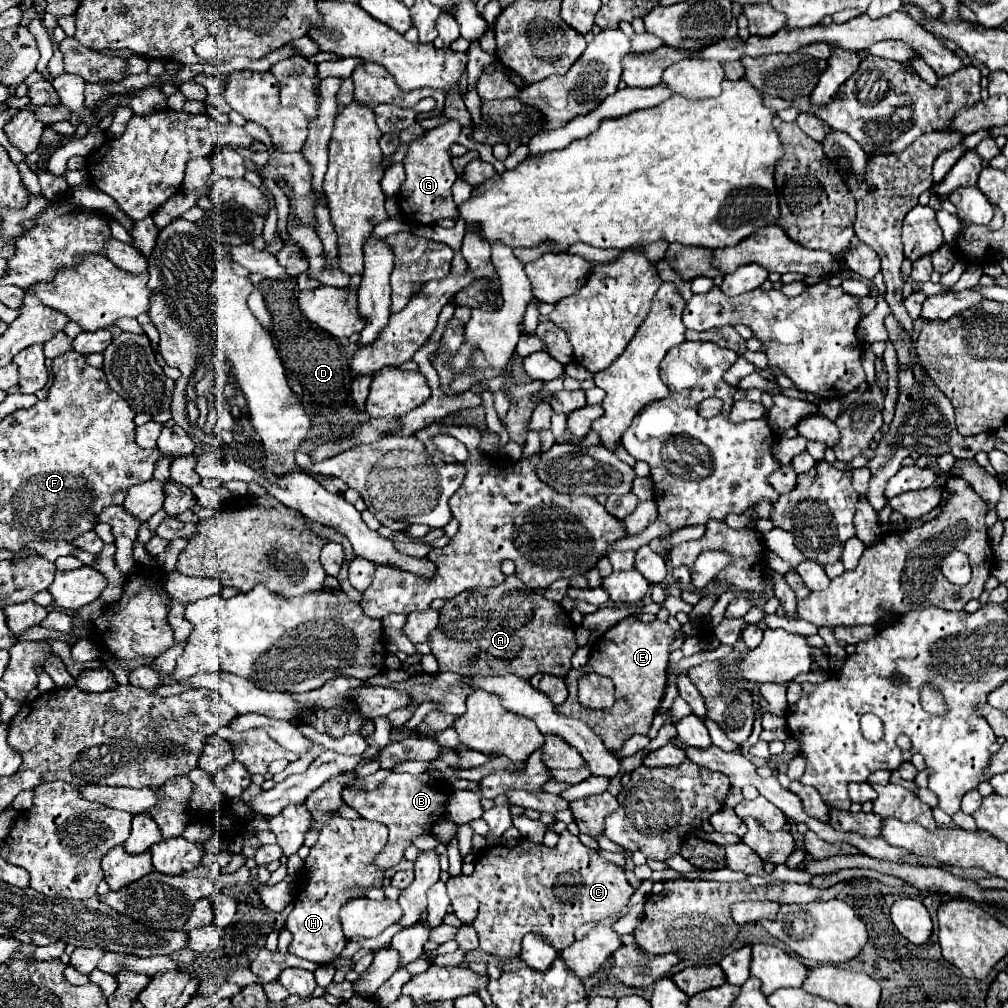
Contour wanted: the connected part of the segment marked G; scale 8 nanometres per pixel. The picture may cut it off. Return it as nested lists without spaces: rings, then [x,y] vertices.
[[[448,121],[436,129],[426,131],[422,137],[410,143],[408,155],[402,161],[406,169],[406,181],[400,187],[398,205],[404,221],[420,223],[420,225],[434,225],[440,219],[458,219],[458,207],[452,201],[452,183],[456,181],[456,171],[452,167],[450,145],[458,143],[462,133],[462,125],[458,121]]]

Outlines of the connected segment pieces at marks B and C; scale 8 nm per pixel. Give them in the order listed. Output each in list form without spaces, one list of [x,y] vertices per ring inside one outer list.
[[[392,773],[374,791],[344,789],[344,801],[352,805],[364,819],[380,821],[390,829],[384,851],[374,859],[380,869],[390,869],[404,857],[404,849],[412,843],[412,837],[430,833],[430,825],[442,819],[442,815],[446,813],[448,795],[444,795],[442,783],[438,779],[434,781],[434,777],[430,777],[428,773],[422,773],[418,777],[410,773]]]
[[[570,831],[560,833],[556,847],[526,839],[514,847],[488,847],[474,865],[472,875],[450,877],[446,889],[450,899],[462,895],[478,897],[480,909],[472,925],[478,933],[480,949],[498,957],[516,957],[526,933],[540,933],[562,951],[574,941],[574,931],[580,925],[616,917],[634,895],[634,887],[626,881],[622,869],[600,857],[596,849],[584,847]]]

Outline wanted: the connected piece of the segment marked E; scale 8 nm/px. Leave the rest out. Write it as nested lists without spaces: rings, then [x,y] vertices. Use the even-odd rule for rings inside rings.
[[[634,617],[622,619],[618,625],[608,629],[604,635],[596,639],[590,651],[590,661],[582,669],[572,669],[566,675],[566,687],[570,691],[568,699],[558,707],[566,717],[578,717],[586,725],[590,725],[604,741],[606,749],[612,753],[618,753],[622,745],[636,733],[648,733],[652,719],[656,715],[656,709],[664,697],[666,681],[668,681],[668,655],[670,655],[670,643],[674,641],[674,631],[668,627],[668,623],[642,623]],[[586,673],[600,673],[614,681],[616,689],[616,701],[612,709],[600,709],[592,711],[580,705],[578,701],[578,679]]]

